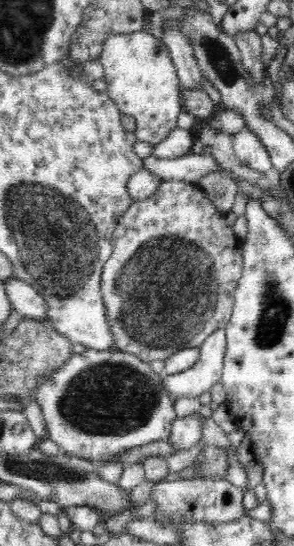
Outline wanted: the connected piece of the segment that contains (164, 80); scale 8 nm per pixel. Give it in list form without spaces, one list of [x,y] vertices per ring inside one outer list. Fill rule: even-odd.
[[[145,30],[111,35],[105,39],[103,51],[101,51],[98,61],[105,70],[103,79],[107,83],[106,93],[109,98],[116,103],[120,113],[135,118],[136,129],[134,134],[136,141],[144,141],[156,146],[177,128],[177,116],[183,111],[180,97],[181,86],[168,47],[165,46],[162,39],[157,39],[155,35],[151,35]]]

